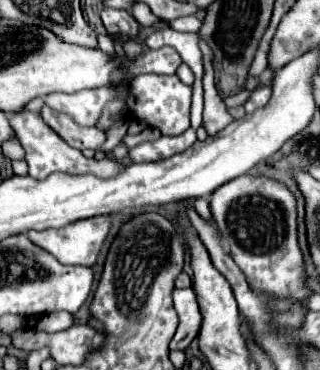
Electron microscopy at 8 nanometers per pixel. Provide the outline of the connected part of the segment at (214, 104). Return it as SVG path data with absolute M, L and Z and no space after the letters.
M199 39L199 49L203 53L203 65L205 65L205 77L203 77L203 89L205 89L205 111L203 111L203 125L209 135L215 135L223 127L227 127L233 119L227 113L225 101L219 95L215 87L215 73L213 73L213 51L205 41Z

